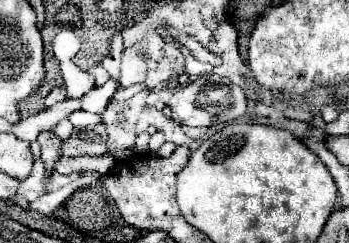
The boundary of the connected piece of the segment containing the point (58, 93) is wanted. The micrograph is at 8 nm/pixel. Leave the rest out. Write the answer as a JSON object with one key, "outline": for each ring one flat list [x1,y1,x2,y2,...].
{"outline":[[54,87,54,89,46,95,44,105,46,105,46,107,52,107,52,105,56,105,58,101,64,101,64,99,66,99,66,89,64,89,64,87]]}

